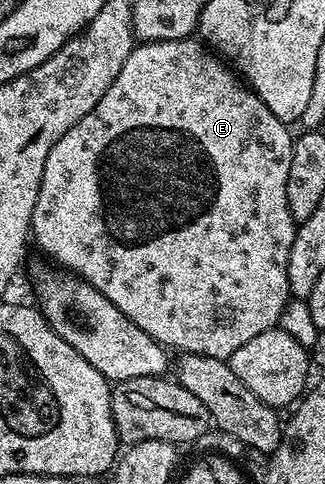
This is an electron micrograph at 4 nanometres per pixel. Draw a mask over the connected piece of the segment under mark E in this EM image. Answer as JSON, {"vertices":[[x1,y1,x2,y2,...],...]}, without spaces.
{"vertices":[[199,38,171,39,161,43,141,42,139,45,133,46,130,57,126,57,126,65,122,65,118,77,114,77,114,85,110,85,110,89,106,89,106,93,102,93,102,101,98,101,98,105,94,105,94,109,90,109,90,113,86,113,86,117,82,117,82,121,78,121,78,125,70,128,56,142,54,149,50,149,50,157,46,157,46,169,42,169,42,185,32,214,31,238,34,240,35,246,36,243,40,246,42,254,49,255,53,259,49,260,57,268,79,275,87,283,94,285,94,289,98,289,98,293,102,293,111,303,118,305,118,309,122,309,122,313,126,313,126,317,130,317,130,321,134,321,134,325,138,325,138,329,150,333,150,337,154,337,164,344,165,348,171,349,173,352,176,350,176,353,200,354,210,358,228,360,239,347,246,345,246,341,258,337,258,333,266,333,266,329,277,326,279,318,282,317,282,311,286,309,290,300,290,281,287,277,286,265,290,257,290,245,294,245,298,224,292,218,290,205,286,205,286,181,290,177,290,157,294,142,293,132,288,131,291,131,289,124,274,117,274,113,270,113,270,109,266,109,263,101,240,78,239,74,221,56,209,50]]}

